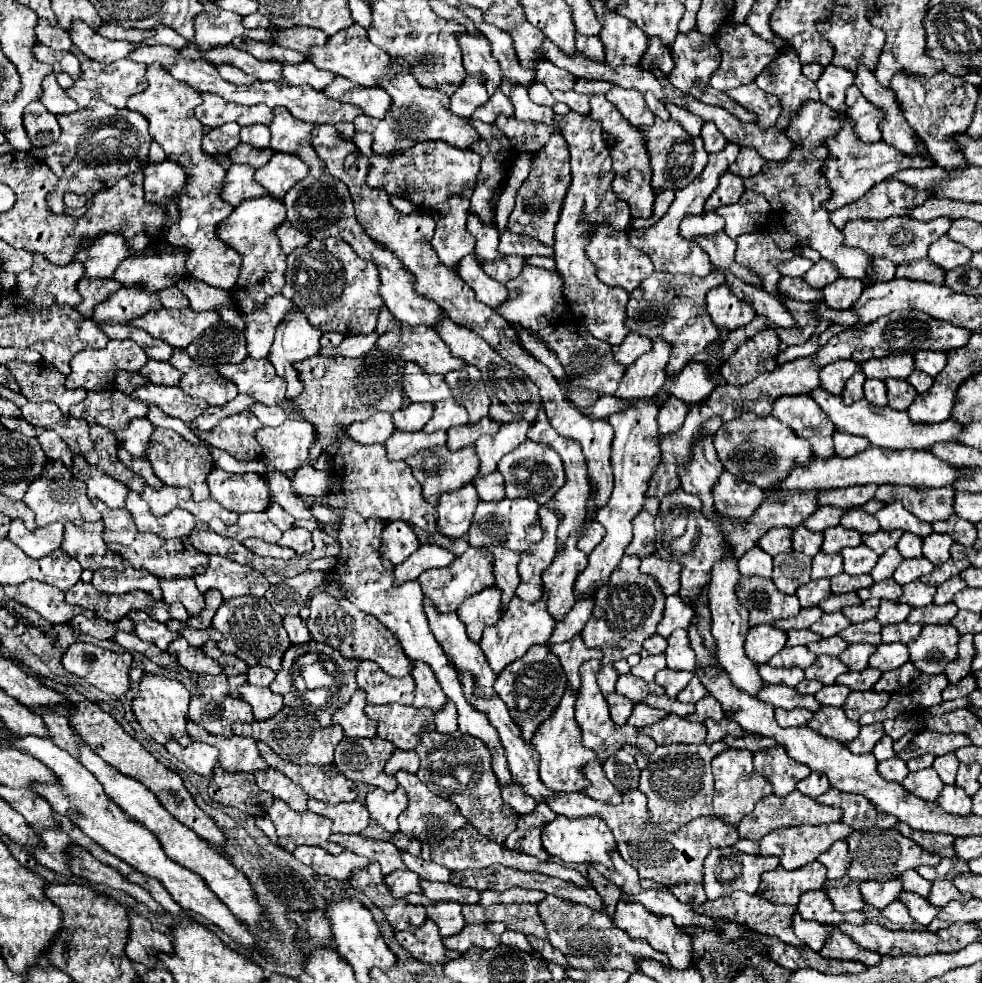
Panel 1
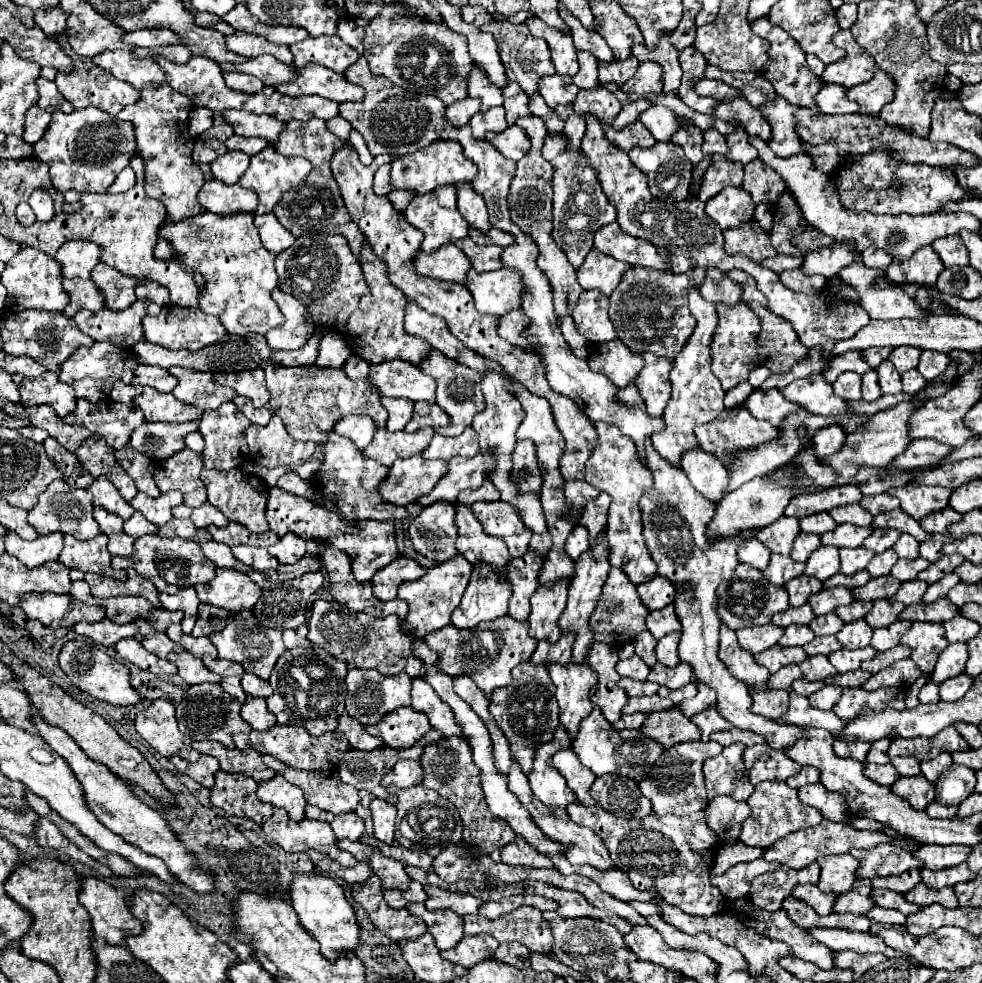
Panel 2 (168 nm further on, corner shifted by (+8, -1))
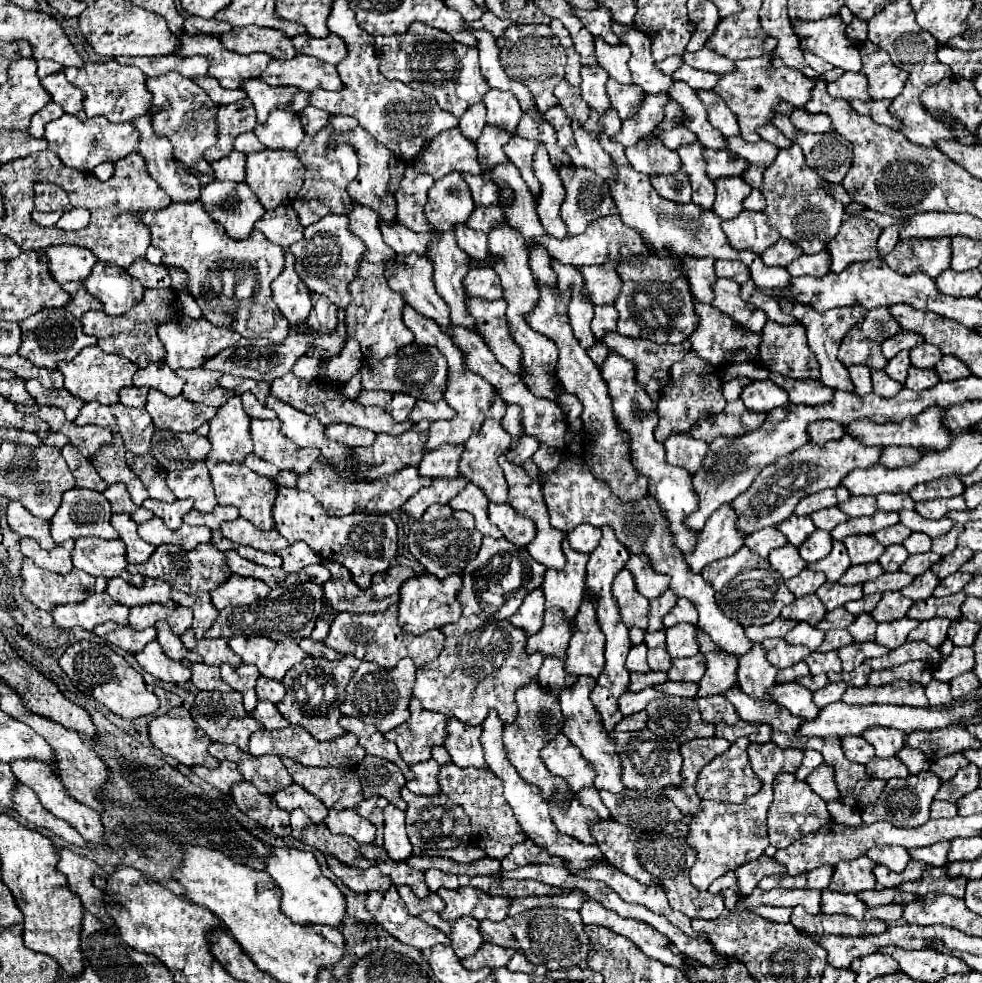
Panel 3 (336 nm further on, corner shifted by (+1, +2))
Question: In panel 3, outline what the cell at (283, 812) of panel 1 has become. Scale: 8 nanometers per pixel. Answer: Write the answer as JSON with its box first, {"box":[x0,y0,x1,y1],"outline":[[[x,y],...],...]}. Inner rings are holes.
{"box":[291,811,375,869],"outline":[[[303,811],[291,813],[291,827],[293,837],[305,845],[311,845],[319,849],[323,855],[337,857],[343,865],[357,867],[357,869],[369,869],[375,865],[375,861],[369,861],[361,855],[359,843],[351,841],[347,835],[333,835],[327,825],[315,825]]]}

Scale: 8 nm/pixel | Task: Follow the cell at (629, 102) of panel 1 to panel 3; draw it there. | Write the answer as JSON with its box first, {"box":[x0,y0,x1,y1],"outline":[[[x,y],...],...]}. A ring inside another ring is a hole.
{"box":[627,137,681,175],"outline":[[[647,137],[641,139],[637,145],[627,147],[627,159],[631,161],[633,169],[645,175],[673,175],[679,171],[681,161],[679,155],[675,151],[665,149],[665,145],[661,141],[655,141],[653,145],[645,145]]]}

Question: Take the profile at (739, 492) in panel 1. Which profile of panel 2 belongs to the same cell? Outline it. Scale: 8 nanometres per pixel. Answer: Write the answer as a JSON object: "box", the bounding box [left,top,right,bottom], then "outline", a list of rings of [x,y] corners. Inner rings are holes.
{"box":[680,448,728,504],"outline":[[[696,448],[682,456],[680,466],[692,486],[710,502],[716,504],[726,496],[724,488],[728,488],[728,470],[716,456]]]}

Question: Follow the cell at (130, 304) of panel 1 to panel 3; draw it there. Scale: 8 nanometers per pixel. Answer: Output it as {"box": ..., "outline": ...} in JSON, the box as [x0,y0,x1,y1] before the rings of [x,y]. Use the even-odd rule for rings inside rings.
{"box":[81,289,177,368],"outline":[[[145,289],[143,301],[137,307],[133,307],[129,313],[111,317],[111,315],[105,315],[103,311],[87,311],[81,317],[81,325],[87,335],[97,337],[97,345],[105,353],[127,357],[139,368],[145,368],[153,362],[165,361],[167,353],[163,349],[163,343],[157,337],[157,325],[171,321],[171,313],[177,313],[177,301],[175,301],[173,289]]]}

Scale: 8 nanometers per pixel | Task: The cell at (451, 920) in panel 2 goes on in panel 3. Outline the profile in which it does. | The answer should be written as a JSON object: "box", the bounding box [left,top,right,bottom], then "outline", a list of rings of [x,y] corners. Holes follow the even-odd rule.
{"box":[451,917,485,957],"outline":[[[463,917],[457,919],[455,923],[451,923],[451,947],[455,949],[457,957],[469,957],[473,955],[485,941],[479,933],[479,921],[471,919],[471,917]]]}

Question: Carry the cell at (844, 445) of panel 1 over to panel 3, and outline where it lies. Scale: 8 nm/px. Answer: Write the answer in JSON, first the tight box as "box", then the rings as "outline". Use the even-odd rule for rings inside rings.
{"box":[807,421,843,445],"outline":[[[815,421],[807,425],[807,433],[815,445],[825,445],[827,441],[843,437],[843,427],[835,421]]]}

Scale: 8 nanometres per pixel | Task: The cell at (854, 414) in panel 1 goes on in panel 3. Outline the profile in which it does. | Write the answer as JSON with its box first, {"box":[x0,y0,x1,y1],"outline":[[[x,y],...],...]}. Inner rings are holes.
{"box":[769,373,833,405],"outline":[[[769,373],[769,379],[787,391],[789,403],[793,405],[821,405],[833,397],[833,389],[819,381],[811,381],[811,379],[795,381],[779,373]]]}

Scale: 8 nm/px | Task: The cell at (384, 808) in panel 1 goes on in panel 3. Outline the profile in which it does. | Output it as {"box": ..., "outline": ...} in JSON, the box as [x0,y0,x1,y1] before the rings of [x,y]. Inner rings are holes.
{"box":[385,805,413,861],"outline":[[[395,805],[385,807],[385,851],[393,861],[407,861],[411,857],[413,847],[405,833],[405,813]]]}

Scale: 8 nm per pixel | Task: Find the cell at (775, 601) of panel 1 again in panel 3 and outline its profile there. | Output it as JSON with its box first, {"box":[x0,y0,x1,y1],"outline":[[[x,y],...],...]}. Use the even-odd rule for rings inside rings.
{"box":[701,545,795,627],"outline":[[[745,545],[735,555],[707,565],[701,571],[701,575],[715,589],[715,601],[717,601],[719,609],[727,617],[741,623],[743,627],[767,625],[781,615],[783,607],[791,605],[795,601],[793,593],[785,587],[783,577],[779,577],[779,573],[775,573],[775,569],[771,569],[771,563],[767,559],[751,553],[751,549],[747,549]]]}

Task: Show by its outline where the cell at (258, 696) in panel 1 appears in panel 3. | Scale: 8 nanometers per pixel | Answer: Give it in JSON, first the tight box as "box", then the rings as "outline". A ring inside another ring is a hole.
{"box":[251,701,289,731],"outline":[[[259,701],[257,707],[255,707],[255,711],[251,713],[251,717],[255,717],[255,721],[259,721],[269,731],[289,727],[289,721],[283,719],[283,715],[279,713],[279,709],[271,701]]]}

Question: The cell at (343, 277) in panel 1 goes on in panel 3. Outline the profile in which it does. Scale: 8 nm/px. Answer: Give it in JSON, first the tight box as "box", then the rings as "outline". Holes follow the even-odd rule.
{"box":[289,215,365,307],"outline":[[[325,215],[317,223],[305,227],[303,239],[289,249],[297,259],[295,269],[301,281],[309,287],[309,291],[329,297],[337,307],[349,305],[351,295],[347,291],[347,285],[355,279],[357,263],[365,251],[365,245],[349,231],[349,221],[343,215]]]}

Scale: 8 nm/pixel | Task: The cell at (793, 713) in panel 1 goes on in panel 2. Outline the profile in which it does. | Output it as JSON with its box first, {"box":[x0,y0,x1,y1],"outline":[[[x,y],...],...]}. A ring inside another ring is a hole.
{"box":[752,690,788,720],"outline":[[[768,690],[762,694],[754,692],[752,698],[754,698],[752,712],[768,720],[780,720],[784,712],[788,712],[788,692],[786,690]]]}

